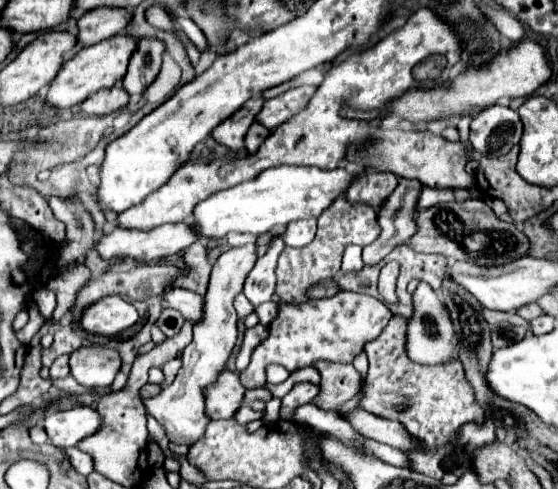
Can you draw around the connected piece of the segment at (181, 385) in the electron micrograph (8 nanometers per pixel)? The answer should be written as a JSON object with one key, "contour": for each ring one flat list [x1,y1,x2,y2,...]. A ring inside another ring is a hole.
{"contour":[[248,242,244,246,232,248,216,260,216,264,212,268,208,292,204,298,204,318,194,326,194,340,182,352,182,368,180,368,176,380,170,386,164,386,162,392,154,398,140,398,142,404,146,406,148,414,154,416,164,426,170,442,180,442,180,444,190,446,202,438,204,428,210,422,204,416,202,390,216,380,220,370,226,368,226,360,236,344,238,318,236,318,232,300,236,294,242,292,244,280,246,280,248,272,254,268,256,260,258,260,256,242]]}

